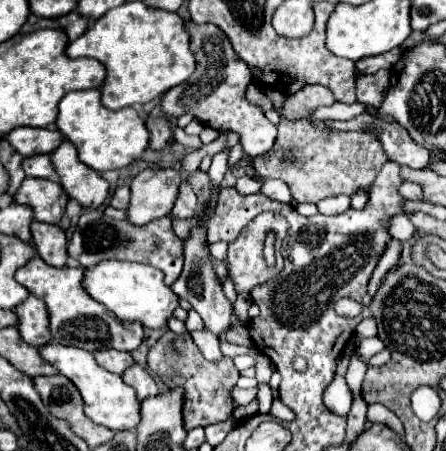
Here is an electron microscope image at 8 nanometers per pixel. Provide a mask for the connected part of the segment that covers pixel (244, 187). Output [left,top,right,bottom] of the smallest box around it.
[236,174,264,195]

